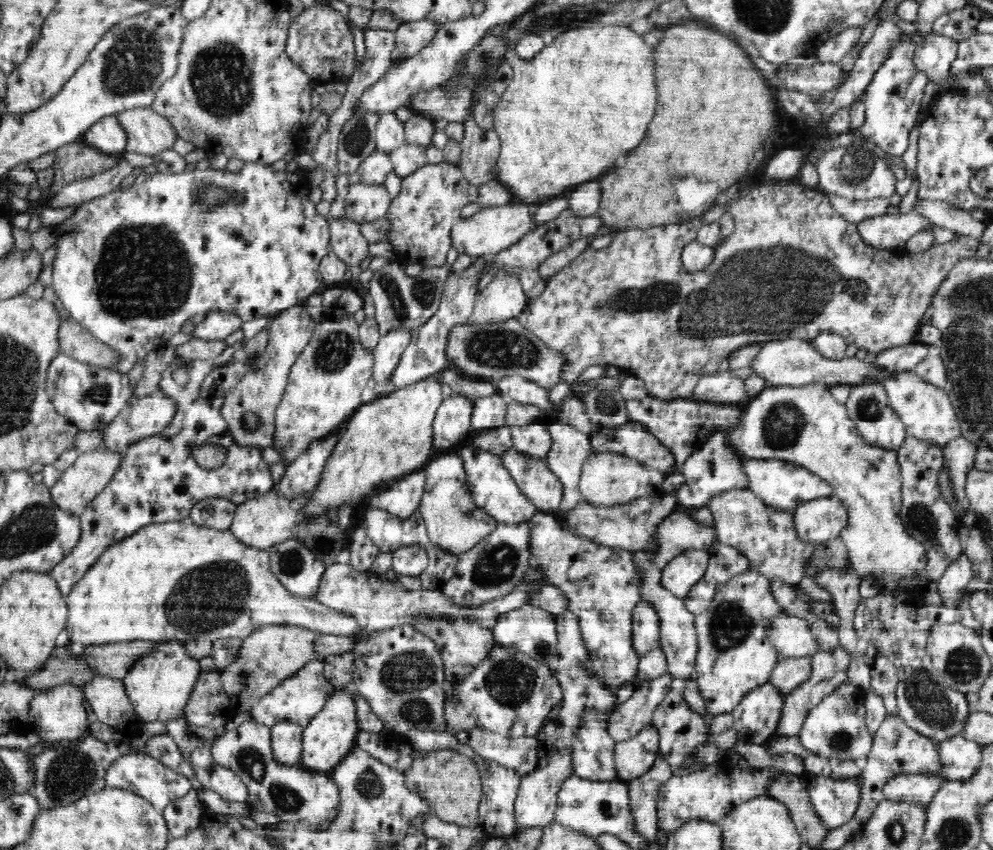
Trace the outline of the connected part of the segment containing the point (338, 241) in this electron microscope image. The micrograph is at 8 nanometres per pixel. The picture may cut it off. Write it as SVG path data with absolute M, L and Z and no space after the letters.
M346 216L328 217L329 233L334 254L346 263L346 266L358 266L368 258L369 241L360 233L360 225Z

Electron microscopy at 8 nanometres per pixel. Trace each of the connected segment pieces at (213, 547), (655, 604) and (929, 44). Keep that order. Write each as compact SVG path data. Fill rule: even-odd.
M195 514L179 521L149 524L111 544L104 554L67 594L67 638L76 648L108 643L147 640L183 643L198 638L245 639L260 627L288 625L320 635L344 635L357 641L371 638L374 631L358 624L353 616L334 610L314 599L294 596L270 569L268 550L242 544L230 529L208 528Z
M675 511L666 516L656 526L652 535L652 548L642 548L632 552L633 563L641 570L640 598L646 603L652 603L652 610L660 617L660 650L664 651L667 660L667 672L681 684L686 680L695 678L693 665L698 652L697 632L695 629L695 614L692 614L684 604L684 599L674 596L661 584L664 568L676 556L688 550L710 550L710 546L717 542L716 529L712 525L700 525L696 519Z
M930 33L924 37L924 44L915 48L913 65L926 73L935 84L946 84L950 78L951 64L957 57L959 43L951 38Z

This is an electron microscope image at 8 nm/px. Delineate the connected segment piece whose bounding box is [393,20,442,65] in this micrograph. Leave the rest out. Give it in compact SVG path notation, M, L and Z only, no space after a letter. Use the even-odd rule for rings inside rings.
M422 20L402 23L395 30L396 40L393 65L420 52L420 49L433 39L439 28L442 28L442 25L436 23L436 21Z

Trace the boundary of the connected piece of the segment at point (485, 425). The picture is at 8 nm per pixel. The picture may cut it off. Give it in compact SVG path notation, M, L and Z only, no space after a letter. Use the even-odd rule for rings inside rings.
M499 393L475 400L471 414L472 430L482 431L504 426L508 402L509 399Z

